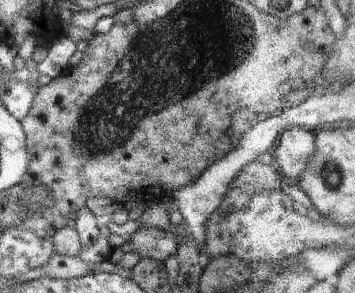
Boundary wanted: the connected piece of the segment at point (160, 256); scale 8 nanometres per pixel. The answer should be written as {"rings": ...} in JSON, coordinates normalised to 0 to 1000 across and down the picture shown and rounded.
{"rings":[[[394,771],[358,829],[338,840],[355,860],[380,860],[397,877],[420,877],[456,898],[479,874],[496,874],[501,802],[442,775]]]}

